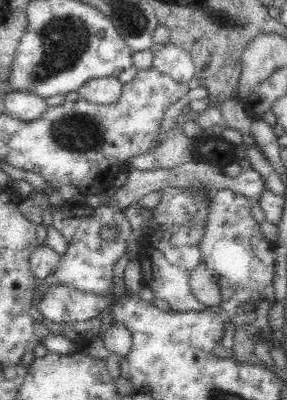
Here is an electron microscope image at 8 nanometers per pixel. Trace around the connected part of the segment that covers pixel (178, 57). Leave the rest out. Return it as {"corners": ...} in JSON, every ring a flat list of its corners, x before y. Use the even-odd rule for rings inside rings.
{"corners":[[171,43,154,53,152,66,186,85,196,77,192,57]]}

